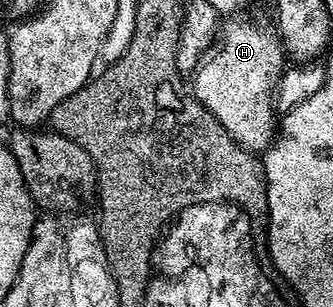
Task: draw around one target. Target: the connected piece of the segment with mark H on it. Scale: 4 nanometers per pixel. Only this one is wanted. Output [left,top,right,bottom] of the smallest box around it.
[193,18,285,154]

